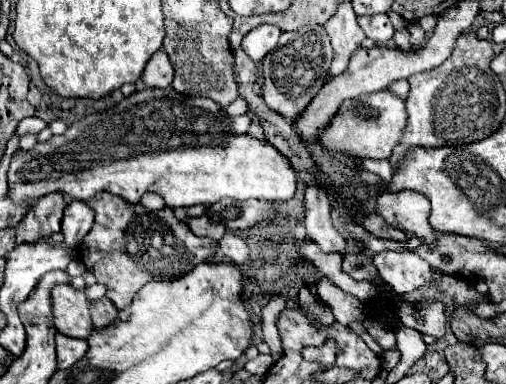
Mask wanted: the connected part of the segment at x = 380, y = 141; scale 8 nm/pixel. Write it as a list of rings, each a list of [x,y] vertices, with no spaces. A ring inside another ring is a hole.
[[[383,90],[379,94],[369,94],[359,98],[351,98],[341,104],[329,126],[319,134],[319,142],[335,150],[339,154],[351,156],[351,158],[371,158],[371,160],[387,160],[391,156],[391,150],[399,142],[403,128],[407,122],[407,112],[405,112],[405,102],[391,92]],[[361,106],[361,112],[359,112]]]

